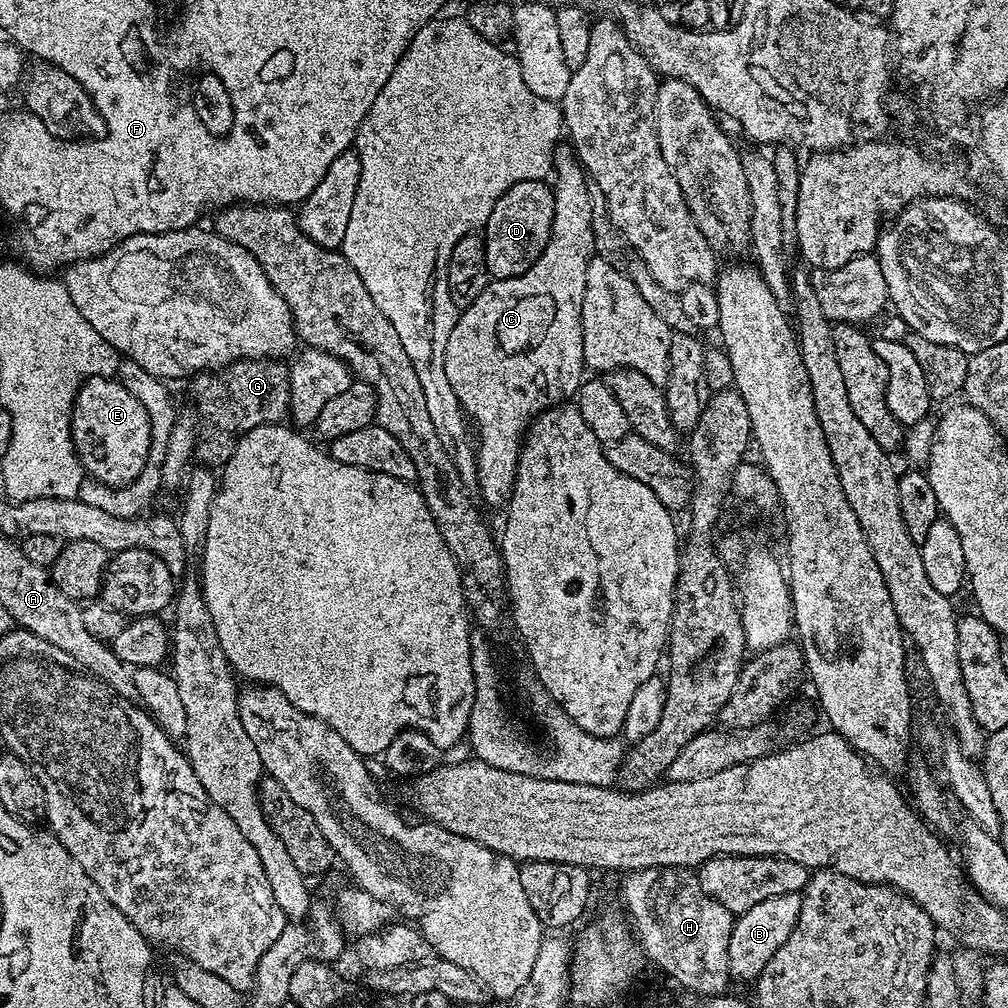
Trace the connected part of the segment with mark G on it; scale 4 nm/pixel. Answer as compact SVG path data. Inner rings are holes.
M276 358L237 360L227 368L221 368L215 374L201 375L197 380L200 381L196 384L196 396L204 405L198 415L196 456L204 459L201 461L208 466L224 465L244 433L263 424L281 423L292 406L290 368Z

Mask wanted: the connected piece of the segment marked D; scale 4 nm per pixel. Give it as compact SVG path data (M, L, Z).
M543 180L518 182L494 202L494 210L490 210L490 218L482 229L486 266L491 279L505 280L526 274L526 270L538 262L552 237L555 202L553 185Z

